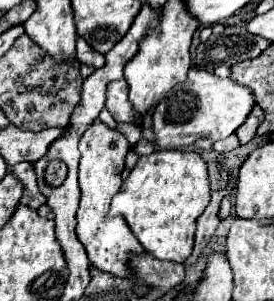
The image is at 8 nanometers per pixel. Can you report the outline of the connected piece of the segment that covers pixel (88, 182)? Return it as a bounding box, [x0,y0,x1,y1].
[77,119,145,279]

